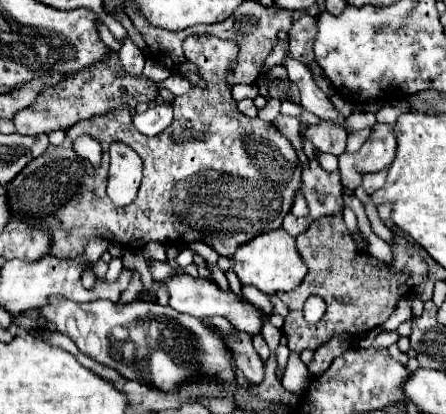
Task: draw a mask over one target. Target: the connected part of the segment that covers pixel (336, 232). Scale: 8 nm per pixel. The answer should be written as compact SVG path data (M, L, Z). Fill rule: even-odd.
M338 215L338 217L312 221L310 227L296 237L296 245L308 267L308 273L294 291L276 293L290 309L288 317L284 319L282 331L288 339L288 349L292 353L302 353L304 349L316 351L318 347L326 345L332 337L338 337L338 335L360 337L370 333L394 313L396 303L404 293L410 293L416 285L428 279L424 259L404 237L396 235L398 245L392 249L394 263L384 265L372 255L368 255L368 251L360 251L354 239L342 233L348 233L348 229L342 217ZM310 295L320 295L326 301L326 313L314 325L310 325L302 313L304 301Z

